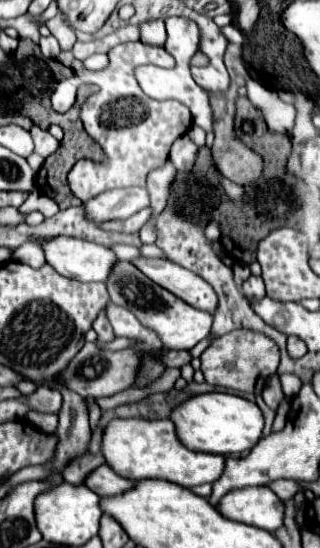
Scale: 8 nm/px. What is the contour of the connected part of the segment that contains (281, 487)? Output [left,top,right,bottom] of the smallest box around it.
[269,479,301,501]

